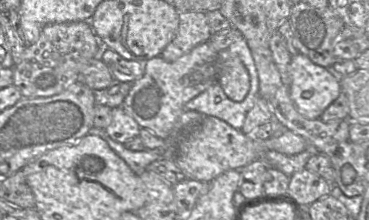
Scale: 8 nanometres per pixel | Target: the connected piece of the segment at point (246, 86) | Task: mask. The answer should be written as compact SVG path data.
M226 50L220 52L217 83L221 85L230 100L240 102L250 90L249 72L237 55Z

